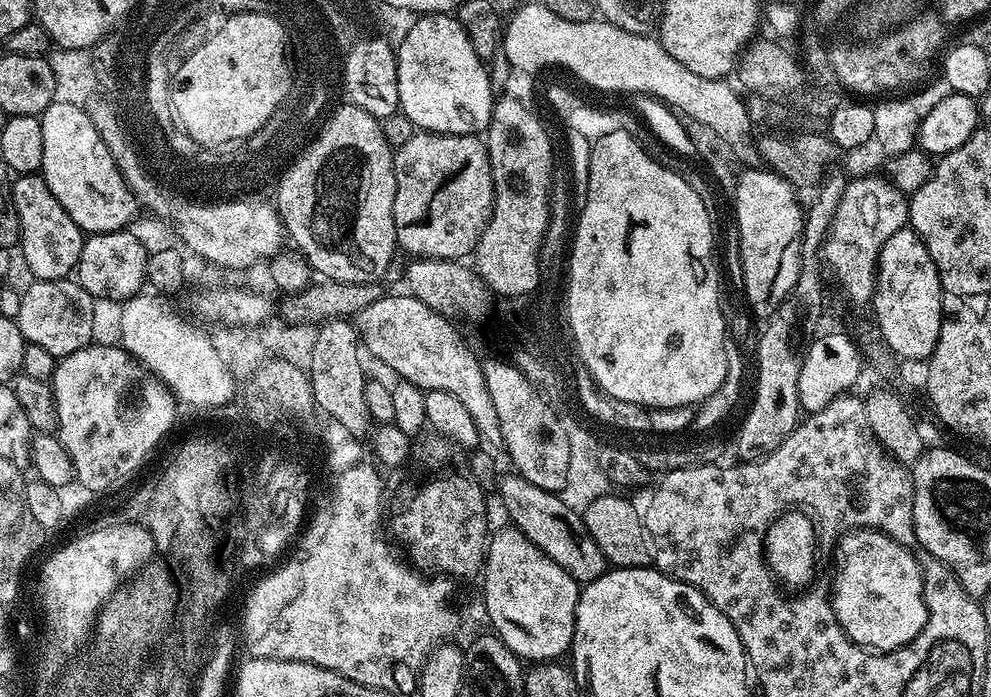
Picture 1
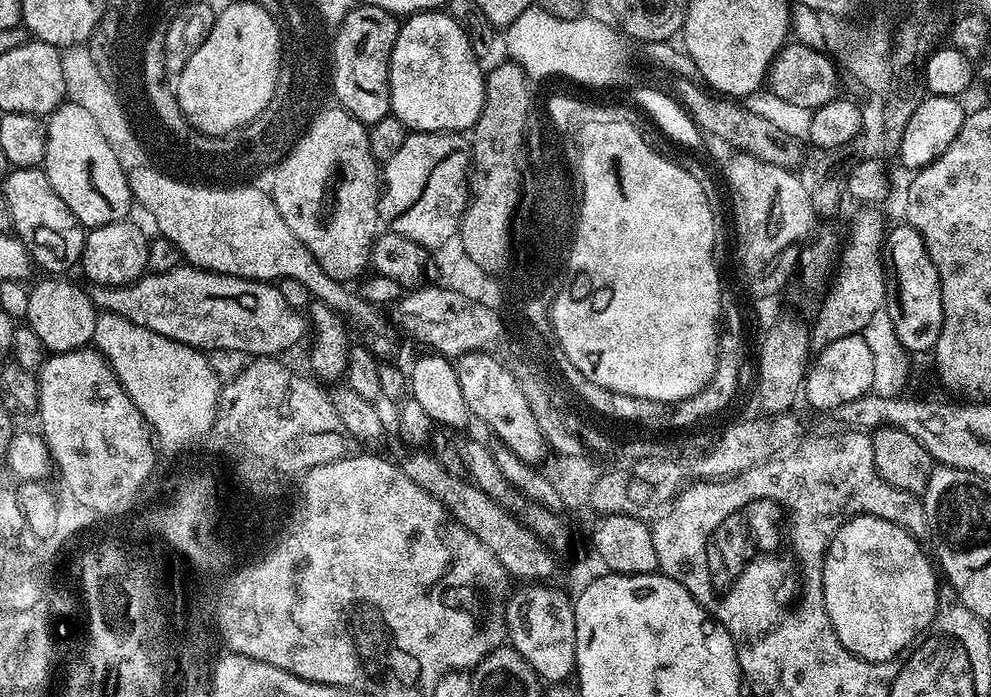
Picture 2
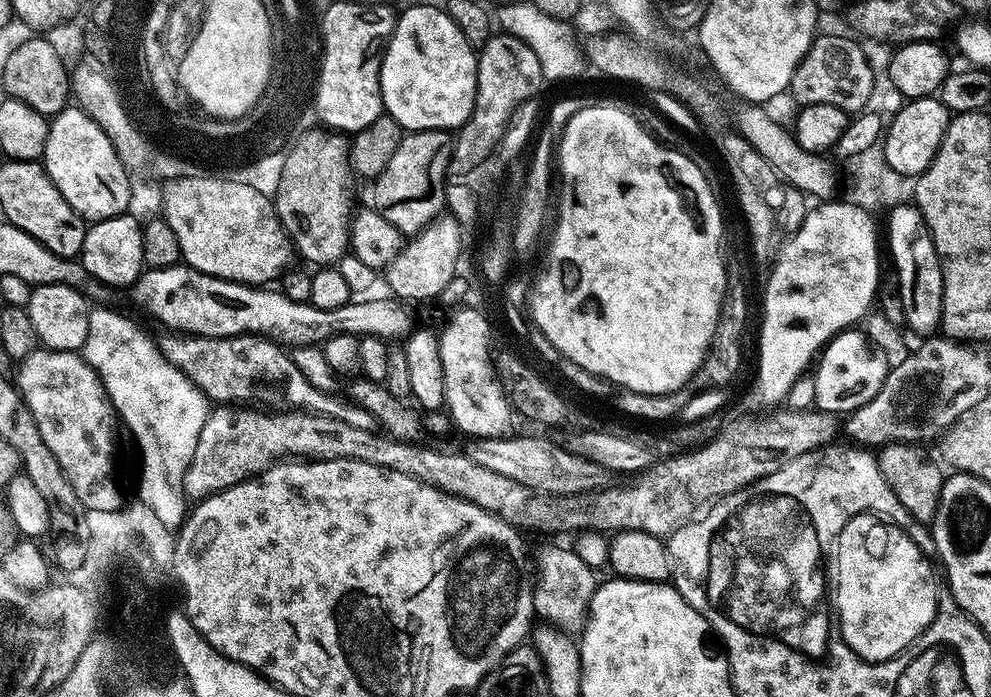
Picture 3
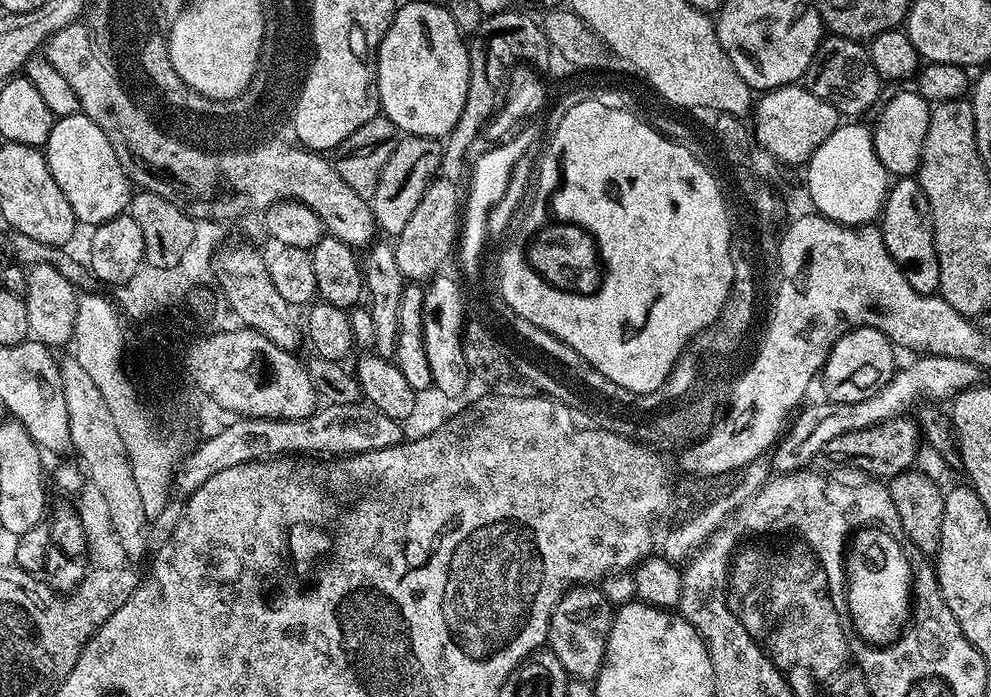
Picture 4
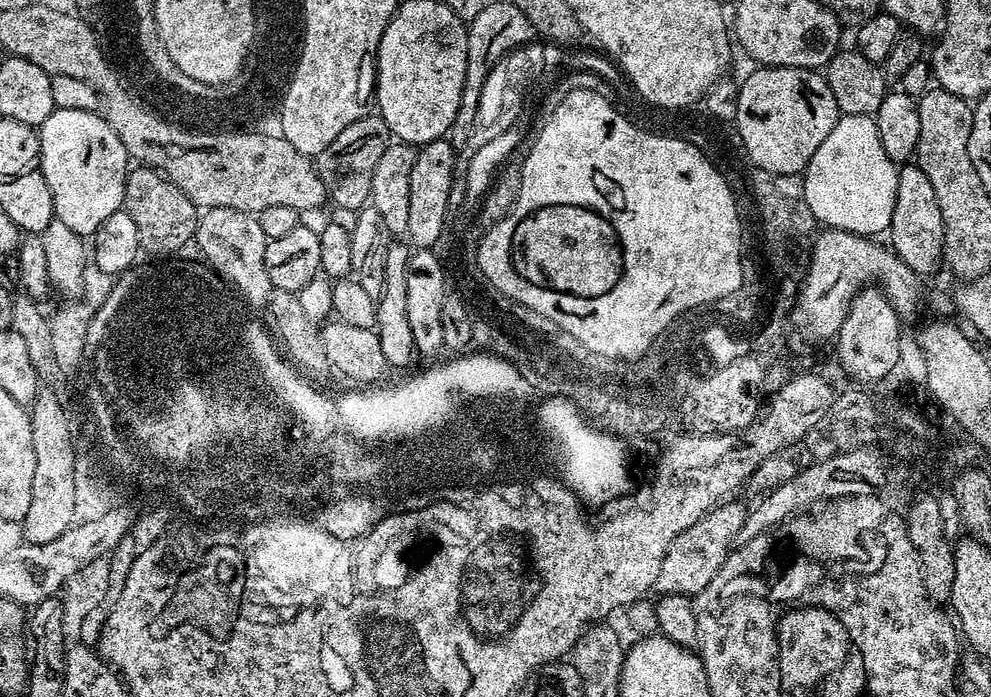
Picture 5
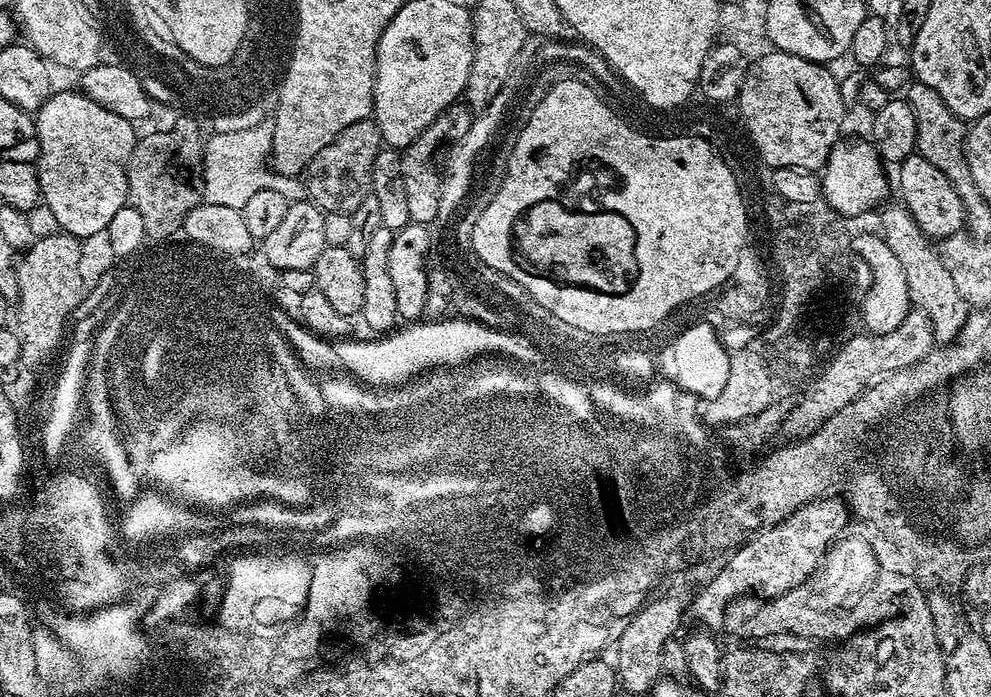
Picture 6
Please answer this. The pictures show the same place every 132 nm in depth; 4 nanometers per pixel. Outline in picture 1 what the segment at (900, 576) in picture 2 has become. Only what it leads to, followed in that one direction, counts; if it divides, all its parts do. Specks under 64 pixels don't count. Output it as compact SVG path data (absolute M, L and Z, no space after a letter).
M853 529L840 538L836 546L836 555L838 554L838 570L834 576L834 584L831 585L831 611L835 621L843 628L846 637L860 647L867 648L879 653L892 652L894 649L901 648L908 644L924 629L925 622L928 620L928 606L924 600L924 577L923 567L911 553L912 550L905 544L900 544L890 538L886 533L879 529Z

